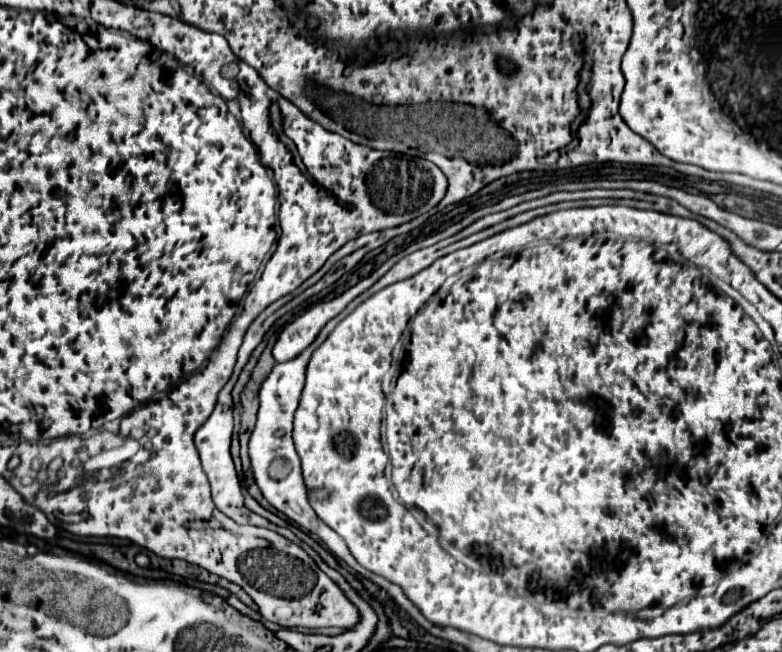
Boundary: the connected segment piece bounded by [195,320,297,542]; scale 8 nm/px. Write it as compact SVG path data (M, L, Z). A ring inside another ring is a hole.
M255 320L255 322L249 326L249 330L247 330L247 334L245 334L245 338L243 338L241 350L239 350L239 358L237 358L235 364L235 372L233 372L231 380L229 380L229 382L223 386L223 390L219 392L219 400L217 400L217 406L215 406L213 414L211 414L211 416L207 418L207 422L195 432L195 446L197 446L197 450L199 450L203 470L205 470L207 478L209 478L209 482L211 482L213 502L215 502L215 506L217 506L225 516L229 516L229 518L235 520L237 524L253 524L253 526L263 526L263 528L269 528L269 530L277 530L281 536L285 536L285 538L289 538L291 542L295 542L297 536L295 536L293 532L281 530L281 528L277 528L275 524L271 524L269 520L265 520L265 518L257 516L255 512L251 512L251 510L245 508L245 504L243 504L243 488L241 488L241 484L239 484L239 478L237 478L237 472L235 472L235 466L233 466L233 460L231 460L231 454L229 454L231 432L233 432L233 410L231 410L231 408L233 408L233 400L231 400L231 390L233 390L233 384L237 382L239 372L241 372L243 366L247 364L249 354L251 354L253 348L257 348L257 344L259 344L261 326L263 326L263 322L259 322L259 320Z

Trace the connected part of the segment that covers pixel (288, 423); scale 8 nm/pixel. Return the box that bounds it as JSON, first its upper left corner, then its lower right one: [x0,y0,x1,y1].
[249,314,417,614]

